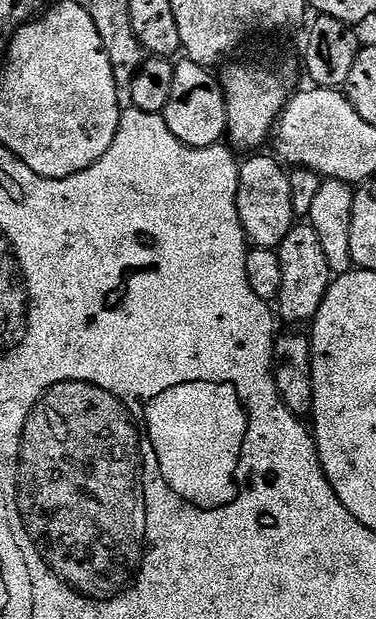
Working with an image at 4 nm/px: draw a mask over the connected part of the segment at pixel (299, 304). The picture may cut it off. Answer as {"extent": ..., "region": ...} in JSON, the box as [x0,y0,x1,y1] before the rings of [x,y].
{"extent":[277,221,333,323],"region":[[[299,221],[289,229],[285,241],[281,241],[277,248],[281,261],[281,293],[277,300],[277,315],[287,323],[303,323],[314,319],[317,309],[321,309],[321,301],[325,301],[325,293],[329,289],[333,278],[329,269],[329,261],[325,261],[325,253],[321,250],[321,240],[317,238],[317,229],[313,229],[310,222]]]}

